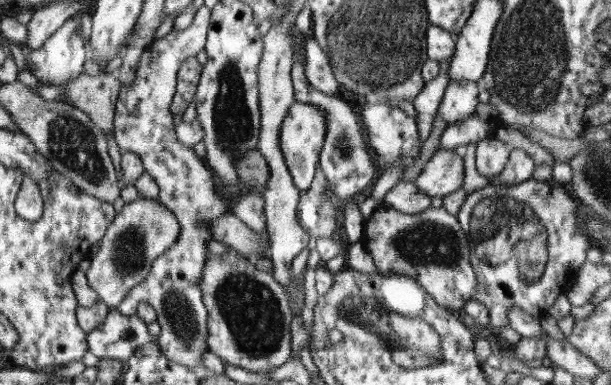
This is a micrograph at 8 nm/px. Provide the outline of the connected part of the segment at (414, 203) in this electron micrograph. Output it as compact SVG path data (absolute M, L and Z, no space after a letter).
M415 182L398 183L384 197L384 205L405 214L419 214L431 207L431 197L419 192Z

